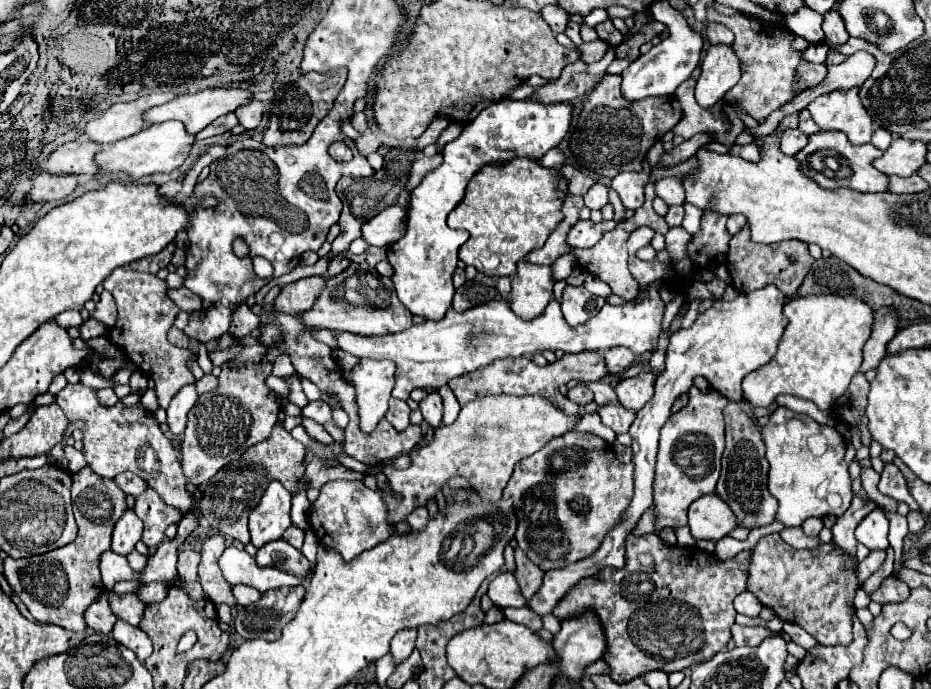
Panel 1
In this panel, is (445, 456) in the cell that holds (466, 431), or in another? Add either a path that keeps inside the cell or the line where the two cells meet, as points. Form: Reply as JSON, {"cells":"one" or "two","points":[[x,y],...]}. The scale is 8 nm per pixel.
{"cells":"one","points":[[454,443]]}

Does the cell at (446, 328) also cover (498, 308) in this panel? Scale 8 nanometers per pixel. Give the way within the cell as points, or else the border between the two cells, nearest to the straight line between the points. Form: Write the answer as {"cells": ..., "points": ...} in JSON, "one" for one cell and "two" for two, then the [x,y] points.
{"cells":"one","points":[[479,312]]}

